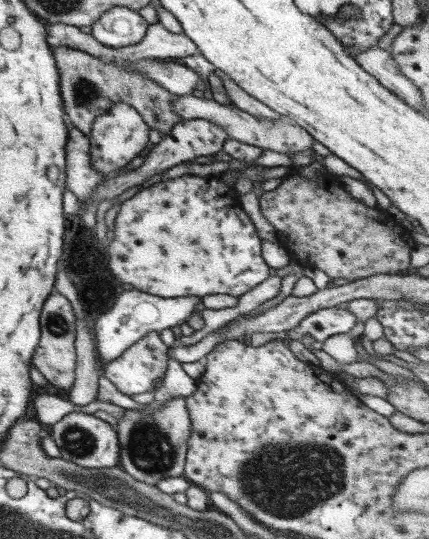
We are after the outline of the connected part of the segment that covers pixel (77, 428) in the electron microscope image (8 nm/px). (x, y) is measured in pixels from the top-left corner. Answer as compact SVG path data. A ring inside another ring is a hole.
M71 412L52 426L50 437L60 449L61 457L84 468L112 468L120 466L120 445L117 432L104 420L90 413Z

